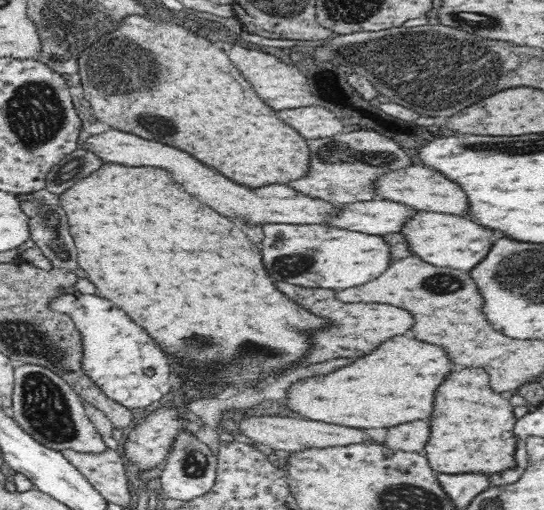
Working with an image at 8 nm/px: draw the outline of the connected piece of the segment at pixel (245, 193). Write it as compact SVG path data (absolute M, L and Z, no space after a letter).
M110 128L108 131L97 135L91 135L80 146L86 153L92 153L93 157L104 162L128 165L128 167L162 167L172 171L174 179L198 201L204 205L212 207L220 215L226 217L238 217L258 224L290 224L306 225L320 224L324 222L324 217L332 213L333 206L326 205L324 201L314 201L310 197L296 195L293 189L288 189L286 185L264 185L264 187L246 187L240 183L234 183L232 179L224 177L216 167L204 165L200 159L192 157L190 153L184 153L176 147L158 143L158 141L148 141L144 137L139 137L134 133L126 133L124 130Z

